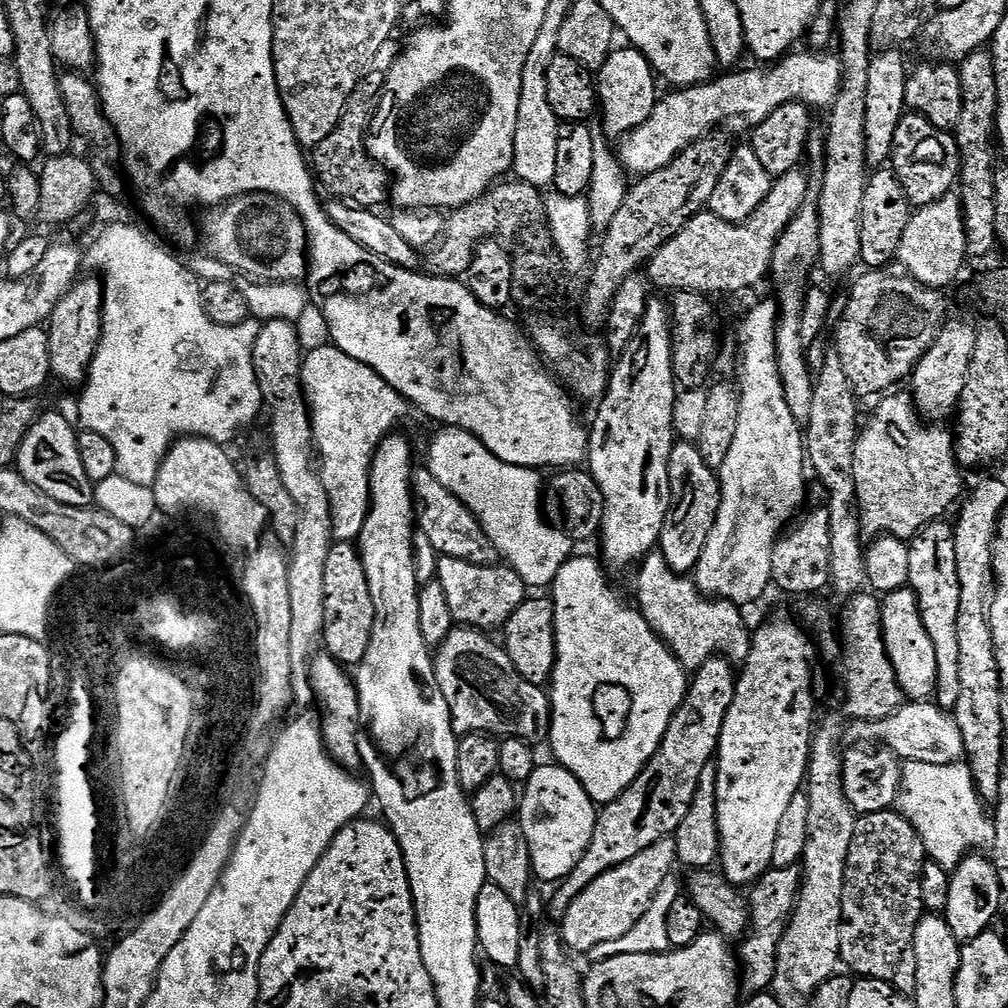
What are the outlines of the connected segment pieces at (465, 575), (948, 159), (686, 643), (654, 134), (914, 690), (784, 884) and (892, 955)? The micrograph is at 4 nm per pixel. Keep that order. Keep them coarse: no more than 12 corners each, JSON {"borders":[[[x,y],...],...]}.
{"borders":[[[449,559],[455,619],[499,629],[526,599],[511,566]],[[904,114],[890,164],[921,201],[957,187],[960,147],[949,129]],[[653,550],[638,606],[689,670],[748,659],[737,605],[704,595]],[[789,53],[663,95],[621,139],[636,176],[718,124],[755,126],[792,101],[830,108],[844,61]],[[911,587],[882,600],[888,657],[911,701],[935,693],[938,654]],[[799,865],[769,869],[751,887],[758,935],[742,946],[747,993],[774,980],[786,923],[799,900]],[[896,810],[856,822],[842,936],[860,974],[916,986],[923,839]]]}

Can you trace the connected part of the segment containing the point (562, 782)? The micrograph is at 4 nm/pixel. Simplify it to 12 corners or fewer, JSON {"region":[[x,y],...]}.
{"region":[[538,764],[519,801],[533,875],[556,884],[593,840],[598,806]]}

